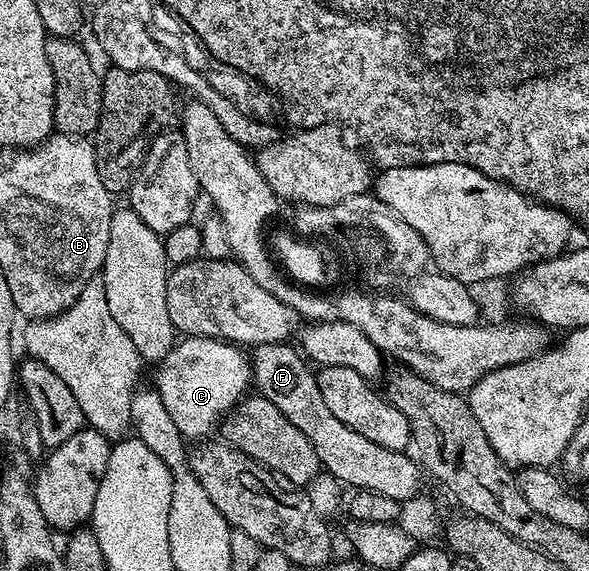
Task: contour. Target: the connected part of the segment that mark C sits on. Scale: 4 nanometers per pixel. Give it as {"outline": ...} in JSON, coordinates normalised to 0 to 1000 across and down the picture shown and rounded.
{"outline":[[[343,587],[304,592],[265,646],[265,683],[316,772],[343,772],[362,764],[357,760],[362,755],[365,760],[379,732],[411,704],[428,678],[419,616],[399,602],[375,594],[350,594]]]}

